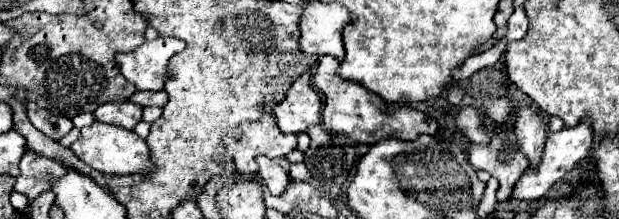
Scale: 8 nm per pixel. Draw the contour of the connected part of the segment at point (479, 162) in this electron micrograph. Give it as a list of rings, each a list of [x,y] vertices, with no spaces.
[[[512,126],[506,132],[494,132],[490,144],[470,144],[470,164],[478,170],[490,172],[500,182],[498,200],[508,200],[514,184],[528,168],[526,156],[518,148],[518,138]]]

